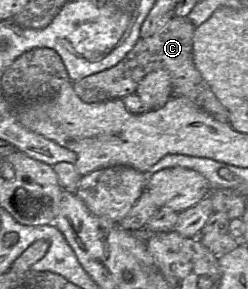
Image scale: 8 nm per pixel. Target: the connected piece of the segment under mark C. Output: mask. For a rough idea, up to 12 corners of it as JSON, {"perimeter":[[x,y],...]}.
{"perimeter":[[174,16],[117,65],[73,83],[86,103],[122,99],[150,72],[220,122],[229,112],[193,60],[196,27]]}

